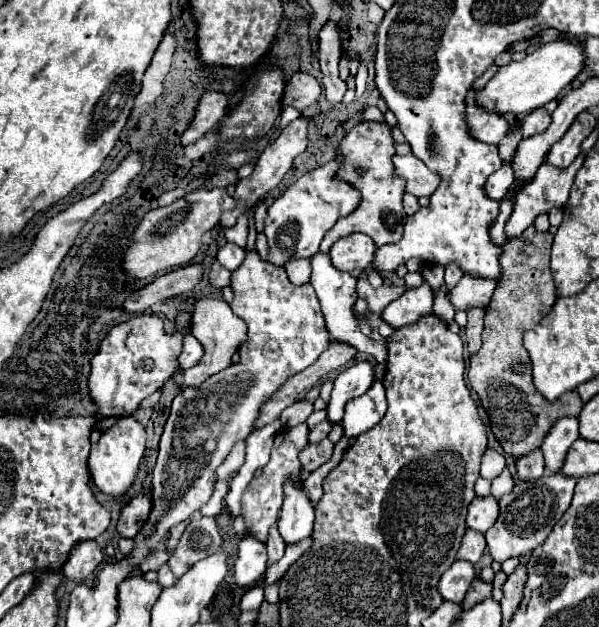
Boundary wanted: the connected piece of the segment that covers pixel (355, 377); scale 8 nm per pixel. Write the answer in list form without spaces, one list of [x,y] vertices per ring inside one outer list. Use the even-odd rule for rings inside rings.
[[[358,361],[336,377],[332,397],[326,407],[328,421],[338,423],[344,415],[344,405],[370,389],[370,385],[374,383],[374,367],[374,361]]]

